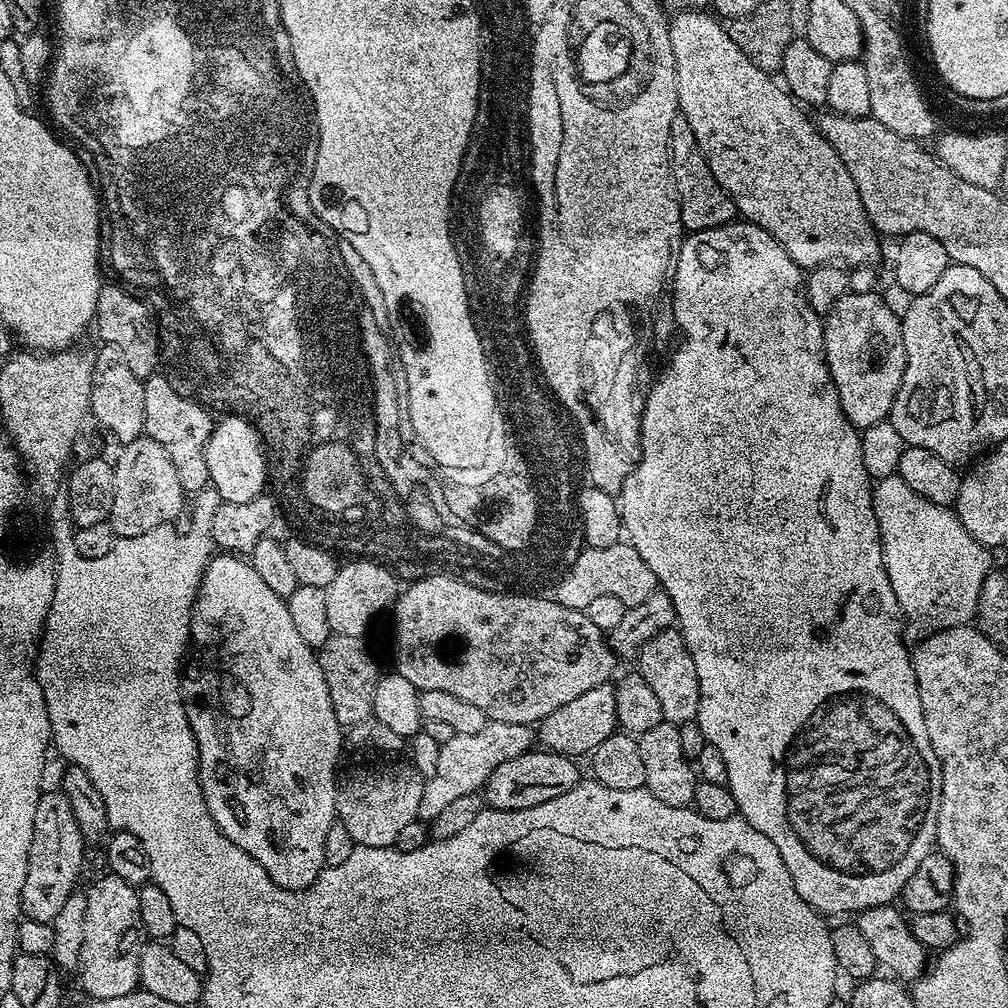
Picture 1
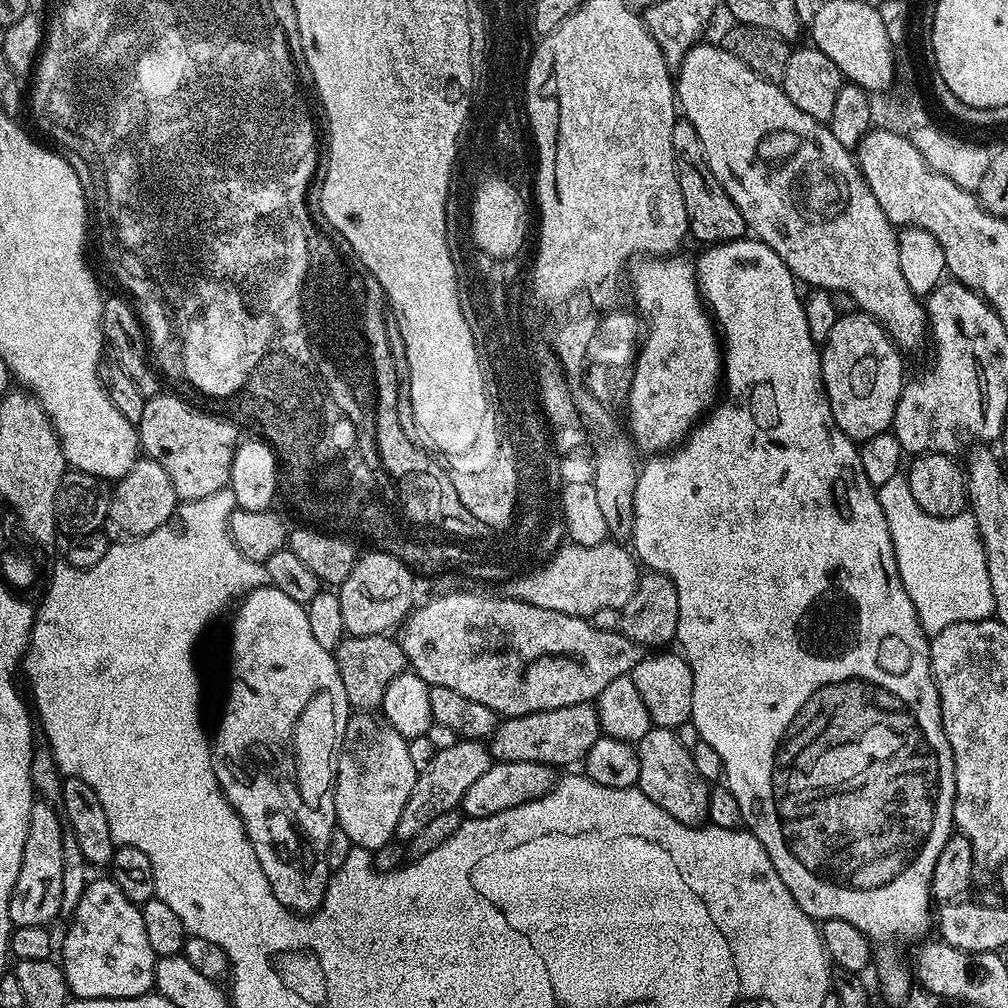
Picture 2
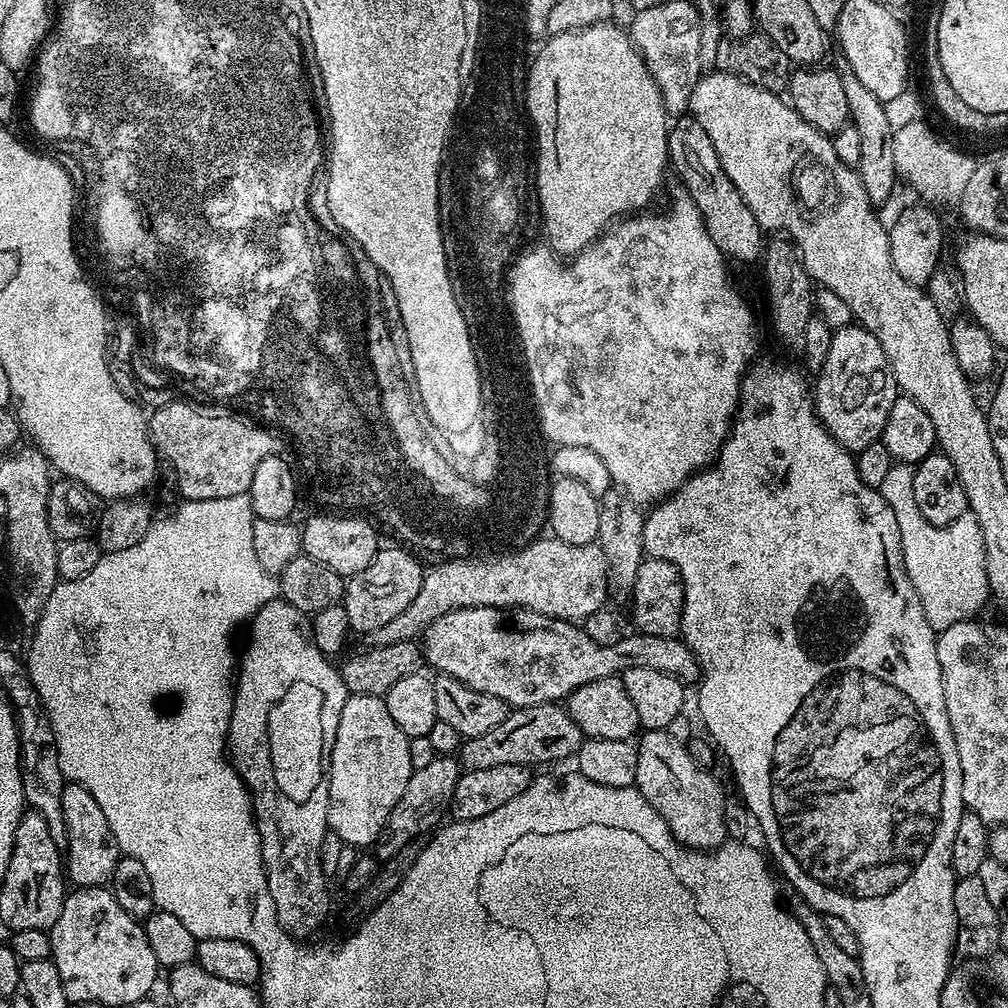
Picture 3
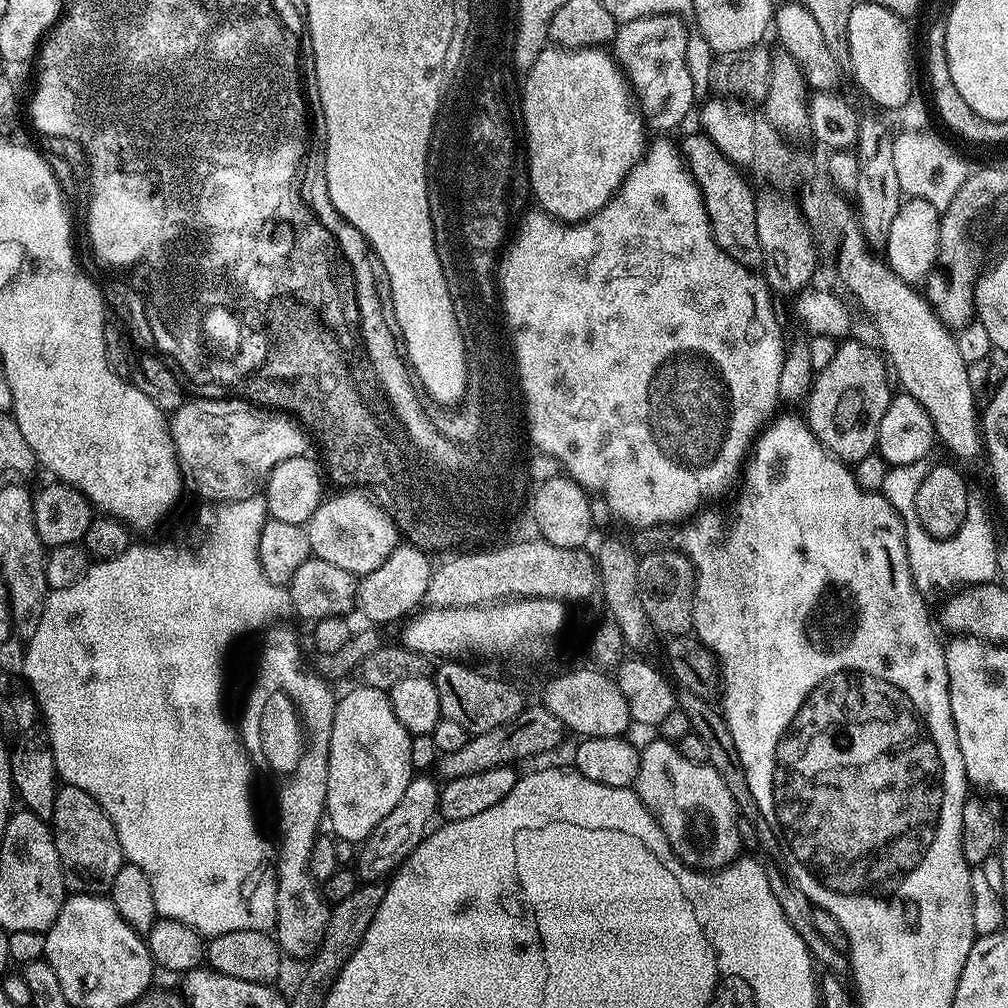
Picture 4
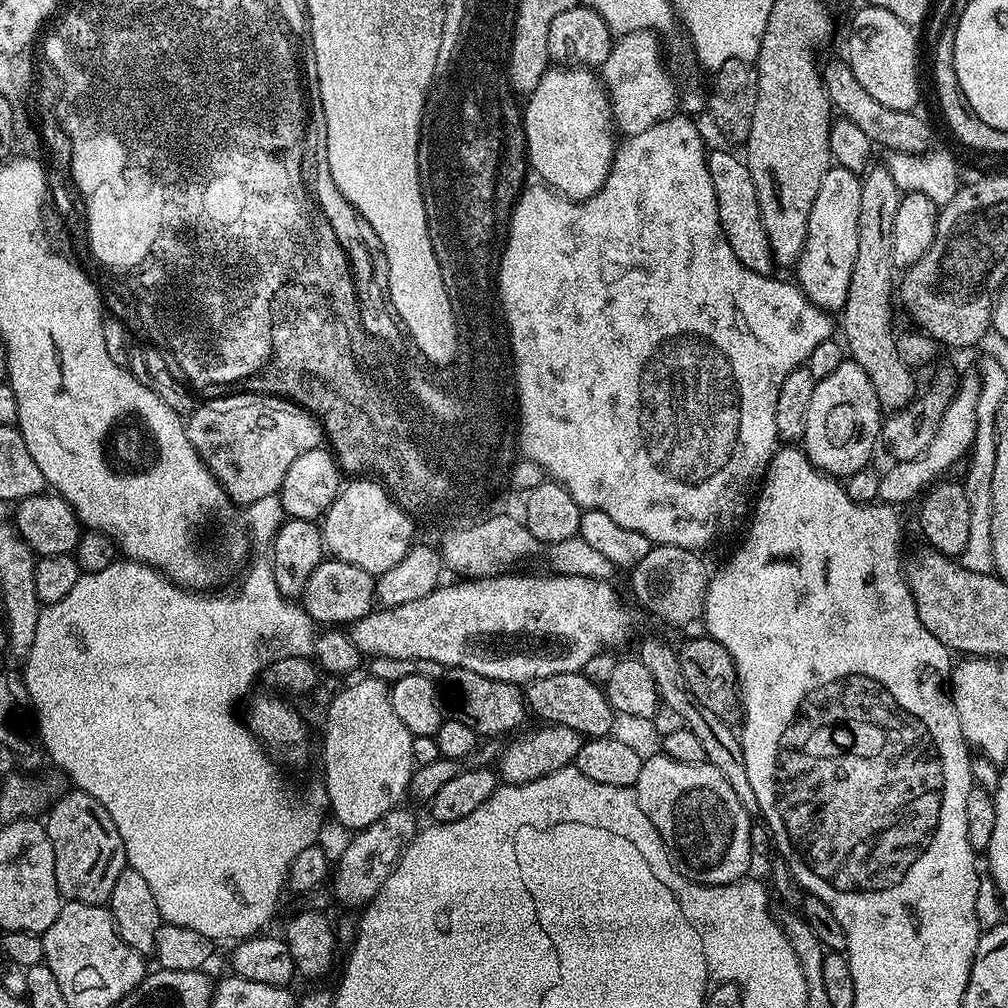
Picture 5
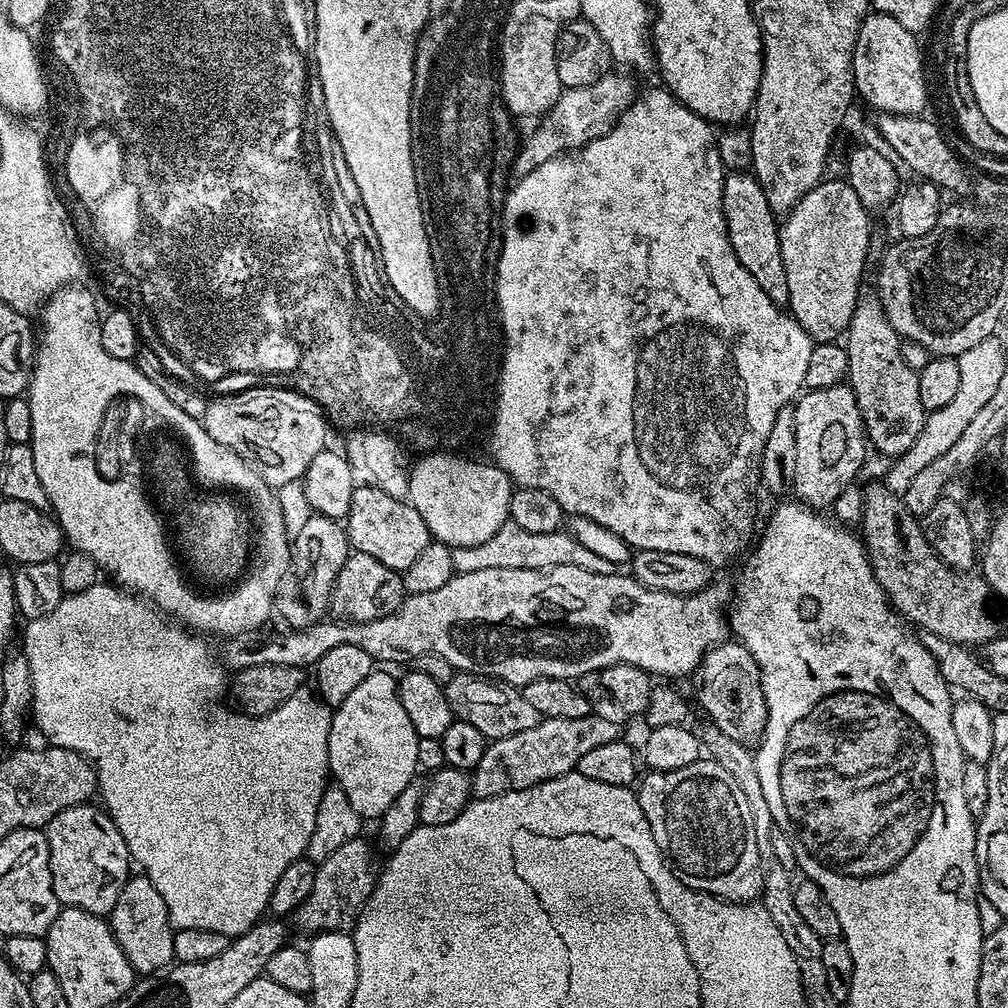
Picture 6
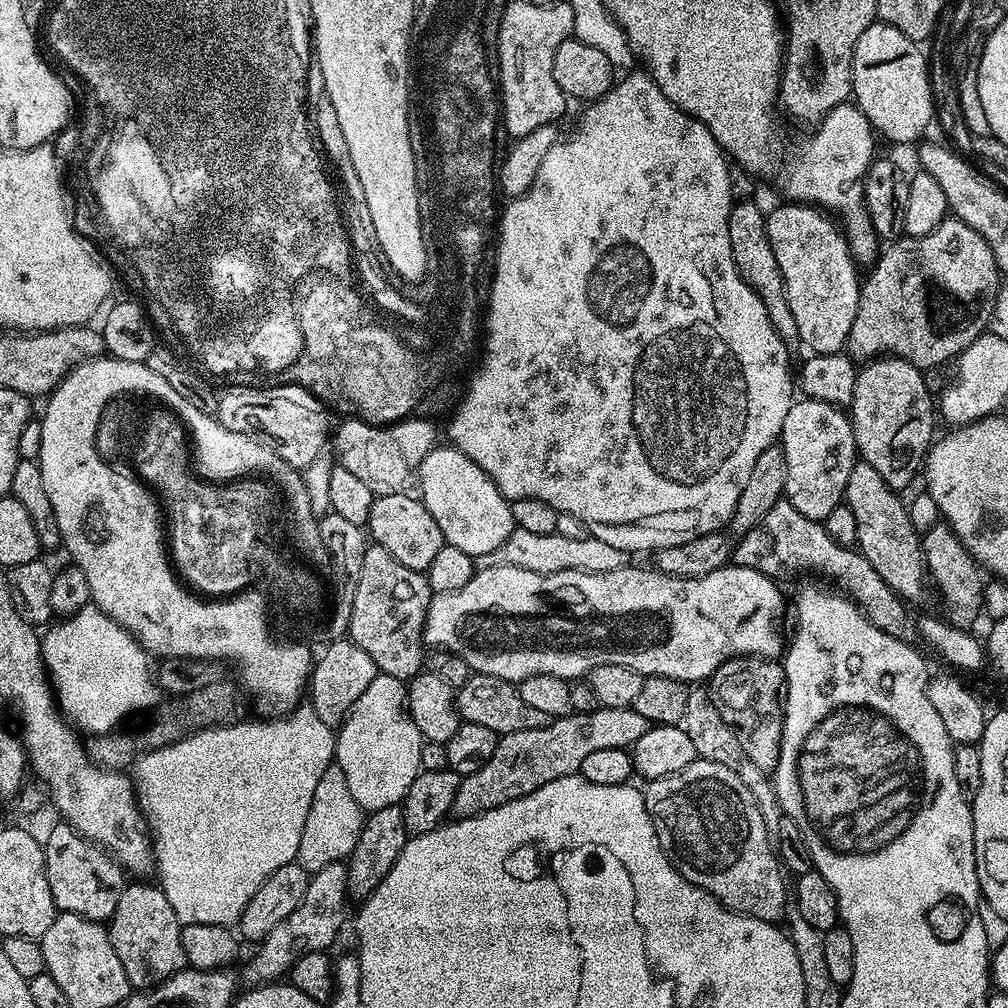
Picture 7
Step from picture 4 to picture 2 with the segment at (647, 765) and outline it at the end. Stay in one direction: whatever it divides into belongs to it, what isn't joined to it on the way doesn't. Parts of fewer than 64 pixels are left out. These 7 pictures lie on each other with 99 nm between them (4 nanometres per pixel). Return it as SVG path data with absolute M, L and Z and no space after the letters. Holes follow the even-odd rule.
M653 726L644 737L638 741L640 753L640 791L650 798L670 818L678 818L683 824L703 825L708 818L709 781L694 770L694 762L689 748L678 742L675 731L671 728L658 728Z

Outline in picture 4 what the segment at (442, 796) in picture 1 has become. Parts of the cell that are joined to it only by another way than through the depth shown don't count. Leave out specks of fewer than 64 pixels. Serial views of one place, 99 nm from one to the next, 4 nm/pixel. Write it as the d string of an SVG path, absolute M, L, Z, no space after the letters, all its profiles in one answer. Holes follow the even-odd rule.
M413 775L410 786L406 786L406 794L402 794L402 802L374 826L374 830L368 835L367 840L363 841L358 848L358 873L359 879L364 882L380 882L385 878L391 877L396 869L403 864L404 859L415 850L424 837L430 831L432 819L437 819L440 807L439 783L435 784L431 780L431 775Z

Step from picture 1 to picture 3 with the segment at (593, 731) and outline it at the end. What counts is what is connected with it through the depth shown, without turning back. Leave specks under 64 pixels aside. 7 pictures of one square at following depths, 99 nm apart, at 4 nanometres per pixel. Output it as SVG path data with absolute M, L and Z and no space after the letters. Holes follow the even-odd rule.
M559 703L539 704L509 711L502 726L494 726L494 730L486 730L486 734L481 736L467 737L460 745L458 760L467 770L490 770L490 766L548 764L551 760L575 757L585 739L574 718L570 718L567 707Z

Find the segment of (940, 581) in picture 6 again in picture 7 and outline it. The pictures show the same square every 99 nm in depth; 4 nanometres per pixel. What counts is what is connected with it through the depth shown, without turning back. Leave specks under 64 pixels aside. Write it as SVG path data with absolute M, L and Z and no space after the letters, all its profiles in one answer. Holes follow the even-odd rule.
M857 459L850 470L850 478L846 482L843 503L850 506L855 521L858 522L858 550L878 570L882 582L890 586L897 596L905 602L920 600L924 596L926 585L926 569L924 567L924 551L920 545L921 533L916 532L911 524L910 514L905 501L900 501L901 493L886 482L882 482L882 474L874 470L862 459Z

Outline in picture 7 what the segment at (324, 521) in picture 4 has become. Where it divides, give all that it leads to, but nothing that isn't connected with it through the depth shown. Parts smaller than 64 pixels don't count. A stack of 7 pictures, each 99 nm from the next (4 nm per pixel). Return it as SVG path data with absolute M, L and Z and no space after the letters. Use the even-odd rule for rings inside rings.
M396 491L388 495L377 495L370 506L370 518L366 525L367 535L371 543L390 550L402 566L415 572L427 573L430 562L434 560L438 550L445 544L442 530L434 522L420 498L407 496L407 491Z

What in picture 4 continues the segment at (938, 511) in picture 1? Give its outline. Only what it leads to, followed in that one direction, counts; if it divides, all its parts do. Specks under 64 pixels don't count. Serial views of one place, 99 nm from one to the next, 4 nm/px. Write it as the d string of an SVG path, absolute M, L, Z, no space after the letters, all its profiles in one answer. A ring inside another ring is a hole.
M921 462L918 464L898 464L889 467L886 482L882 482L880 492L894 506L896 513L904 523L904 541L908 551L908 561L912 571L912 581L916 583L918 591L925 594L931 592L948 592L951 588L968 588L995 581L996 554L998 539L988 521L988 514L976 498L969 499L966 518L962 526L950 538L934 538L926 534L922 522L918 522L918 510L914 506L914 498L918 494L918 486L922 478L926 478L929 465Z

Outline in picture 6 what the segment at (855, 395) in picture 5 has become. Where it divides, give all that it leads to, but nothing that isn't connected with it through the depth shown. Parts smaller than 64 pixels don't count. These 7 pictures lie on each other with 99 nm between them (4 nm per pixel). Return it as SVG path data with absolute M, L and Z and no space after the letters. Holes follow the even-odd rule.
M847 383L826 390L808 390L795 401L798 459L792 488L795 499L817 510L827 509L857 479L864 464L864 418Z

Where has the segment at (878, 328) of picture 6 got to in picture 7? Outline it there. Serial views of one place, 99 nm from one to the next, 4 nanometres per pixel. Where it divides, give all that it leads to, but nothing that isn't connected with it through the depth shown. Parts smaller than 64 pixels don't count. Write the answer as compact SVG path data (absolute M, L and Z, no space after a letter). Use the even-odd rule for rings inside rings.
M887 355L867 361L857 371L854 382L850 419L859 459L874 466L882 474L882 482L897 490L904 490L918 476L934 440L934 396L928 393L924 376L909 360Z

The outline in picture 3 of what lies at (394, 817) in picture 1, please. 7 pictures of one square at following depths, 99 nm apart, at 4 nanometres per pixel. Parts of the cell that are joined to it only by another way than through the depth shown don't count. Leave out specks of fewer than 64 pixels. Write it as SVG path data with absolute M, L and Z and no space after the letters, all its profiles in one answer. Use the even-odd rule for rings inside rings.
M349 695L342 706L338 734L334 738L332 756L328 759L328 826L345 845L364 850L367 844L368 847L375 845L380 839L384 827L388 825L390 810L398 806L398 798L402 798L402 790L406 790L406 782L410 782L414 771L410 762L409 739L402 730L398 730L381 697Z

